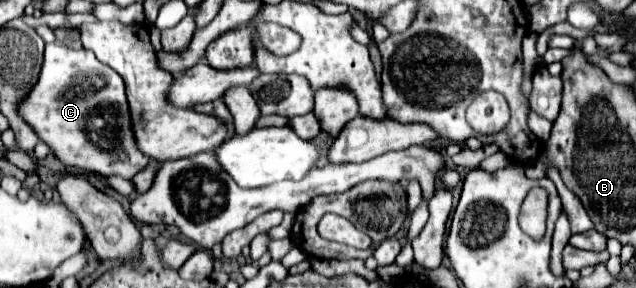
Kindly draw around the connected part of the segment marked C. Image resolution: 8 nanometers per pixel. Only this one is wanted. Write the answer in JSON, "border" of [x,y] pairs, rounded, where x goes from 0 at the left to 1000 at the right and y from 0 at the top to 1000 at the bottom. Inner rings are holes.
{"border":[[[96,146],[74,153],[61,278],[46,333],[27,354],[27,389],[39,410],[39,424],[46,424],[46,438],[52,438],[52,458],[102,576],[143,590],[162,611],[181,604],[190,618],[209,618],[222,583],[228,583],[228,569],[237,563],[212,507],[190,264],[181,257],[178,236],[153,215],[143,174],[105,167]],[[149,417],[162,417],[165,431],[165,507],[159,507],[162,458],[156,458],[153,438],[146,458]],[[146,472],[153,472],[149,493]]]}

